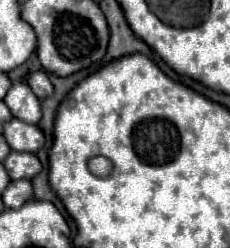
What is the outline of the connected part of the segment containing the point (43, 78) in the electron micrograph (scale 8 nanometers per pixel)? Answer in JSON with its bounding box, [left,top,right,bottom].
[29,70,53,100]

